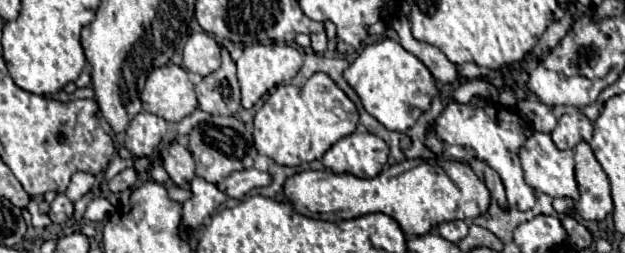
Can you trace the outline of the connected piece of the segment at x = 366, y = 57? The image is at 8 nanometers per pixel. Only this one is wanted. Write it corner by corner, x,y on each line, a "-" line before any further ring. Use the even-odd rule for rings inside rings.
392,38
366,44
350,68
346,68
344,80
360,96
366,112
396,132
404,132
414,126
418,116
428,110
436,94
436,80
430,76
430,70

